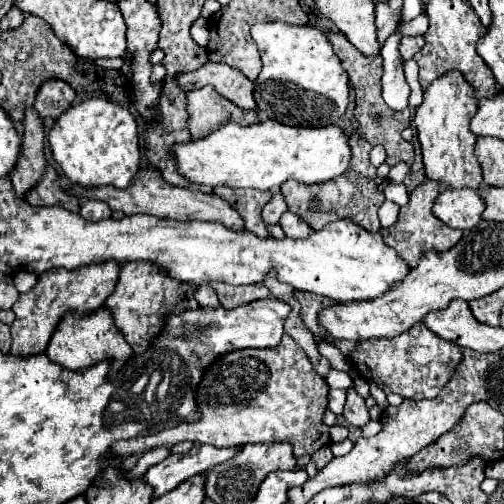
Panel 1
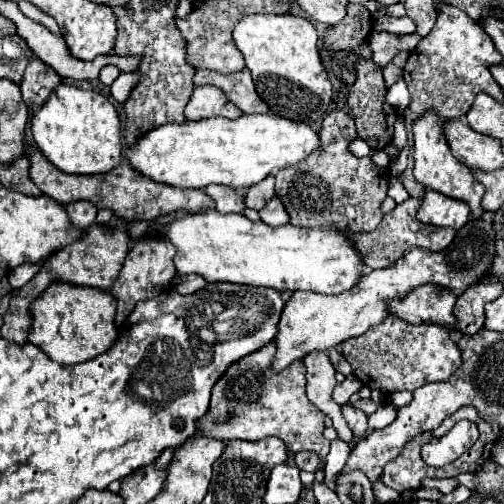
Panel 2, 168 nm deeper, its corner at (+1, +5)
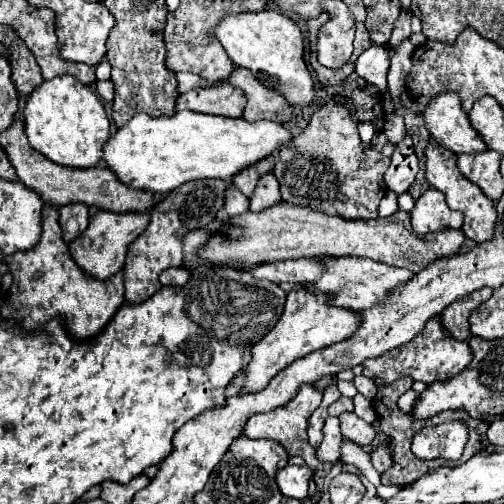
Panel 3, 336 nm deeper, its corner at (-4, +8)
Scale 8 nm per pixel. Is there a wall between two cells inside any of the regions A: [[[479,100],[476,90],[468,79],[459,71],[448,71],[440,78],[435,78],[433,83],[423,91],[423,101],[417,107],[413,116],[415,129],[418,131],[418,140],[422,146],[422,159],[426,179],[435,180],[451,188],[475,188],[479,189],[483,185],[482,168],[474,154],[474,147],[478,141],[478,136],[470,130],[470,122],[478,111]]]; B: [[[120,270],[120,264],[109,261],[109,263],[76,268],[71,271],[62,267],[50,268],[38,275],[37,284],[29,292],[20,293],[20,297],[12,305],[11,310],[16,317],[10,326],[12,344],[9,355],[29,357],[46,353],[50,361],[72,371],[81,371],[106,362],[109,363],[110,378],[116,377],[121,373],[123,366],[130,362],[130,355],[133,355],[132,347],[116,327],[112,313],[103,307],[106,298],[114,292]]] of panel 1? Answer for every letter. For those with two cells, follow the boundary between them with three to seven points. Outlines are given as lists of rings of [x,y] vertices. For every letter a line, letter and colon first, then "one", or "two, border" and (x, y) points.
A: one
B: two, border (102, 307), (98, 307), (83, 316), (66, 313), (55, 327), (45, 347), (46, 352)

